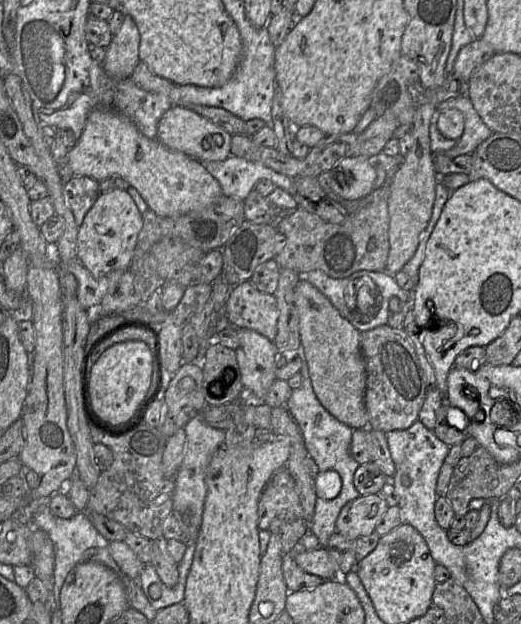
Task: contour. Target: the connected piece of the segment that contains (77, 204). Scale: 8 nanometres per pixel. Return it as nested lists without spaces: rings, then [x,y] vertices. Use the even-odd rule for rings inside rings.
[[[74,176],[63,186],[63,196],[79,226],[101,193],[98,181],[87,176]]]

